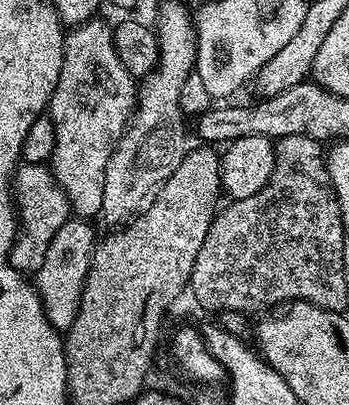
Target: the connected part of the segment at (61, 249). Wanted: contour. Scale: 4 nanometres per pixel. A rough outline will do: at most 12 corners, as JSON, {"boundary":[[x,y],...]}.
{"boundary":[[67,219],[33,285],[58,331],[76,319],[97,234]]}

